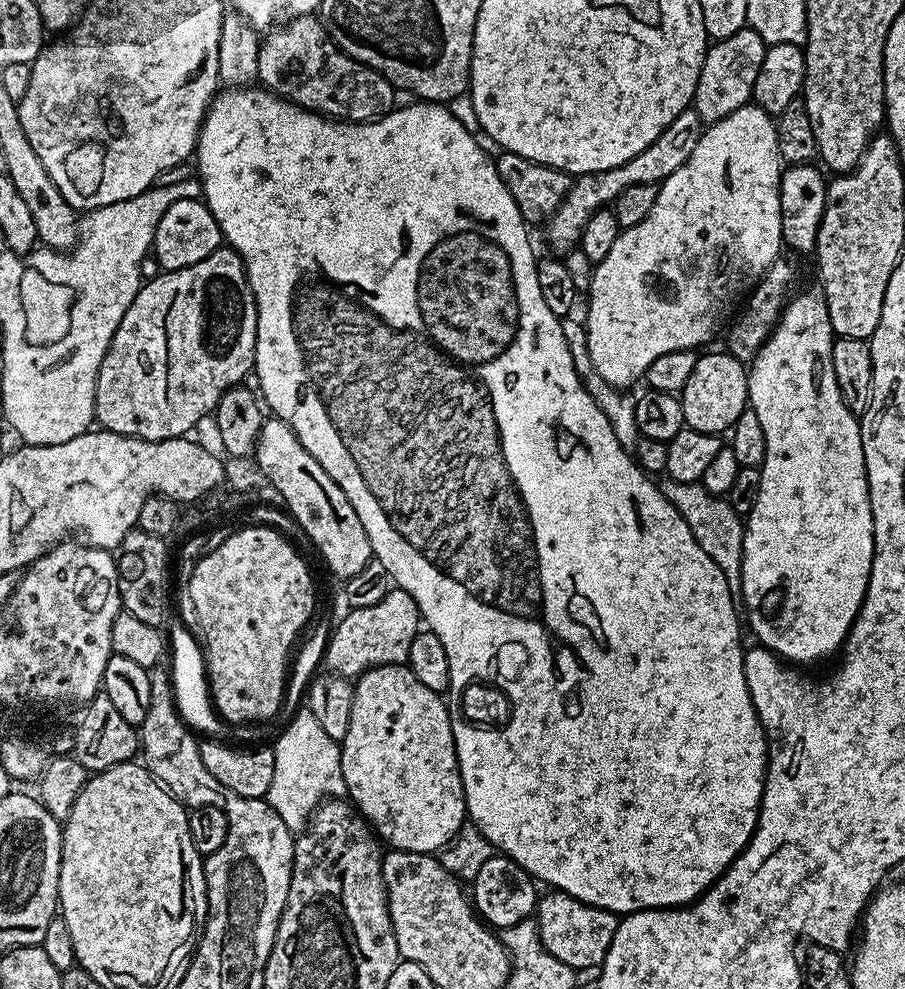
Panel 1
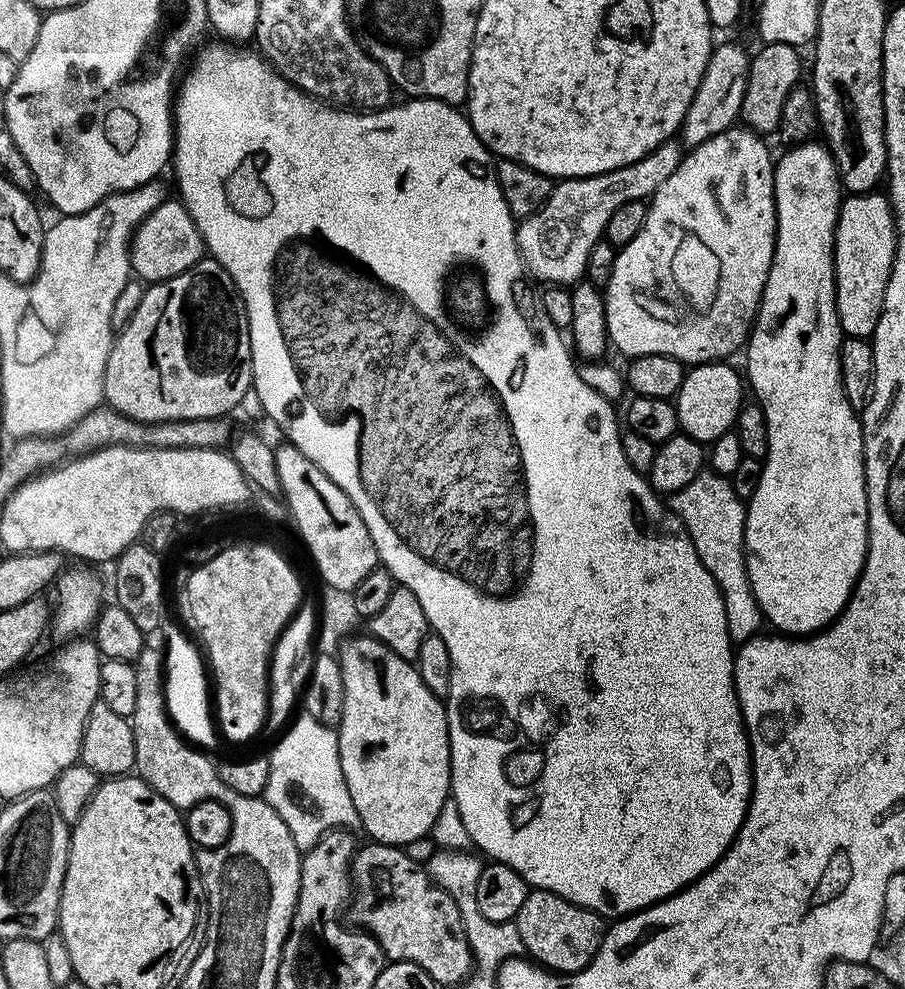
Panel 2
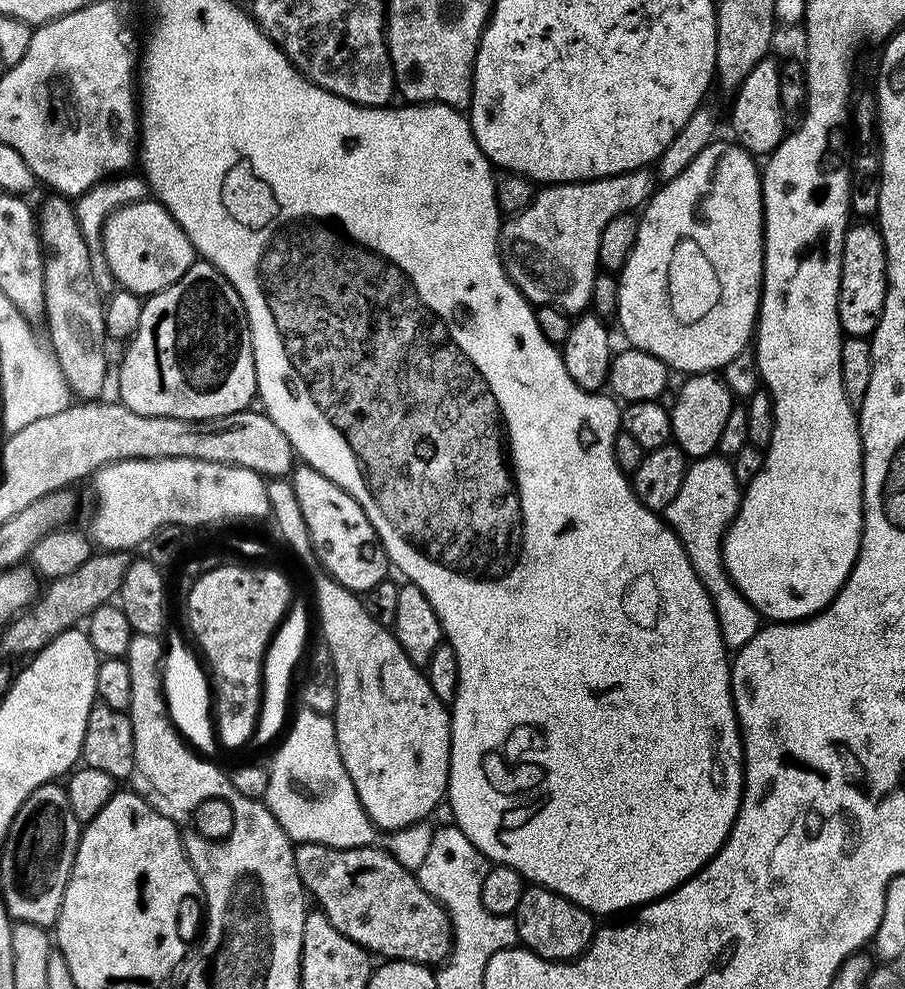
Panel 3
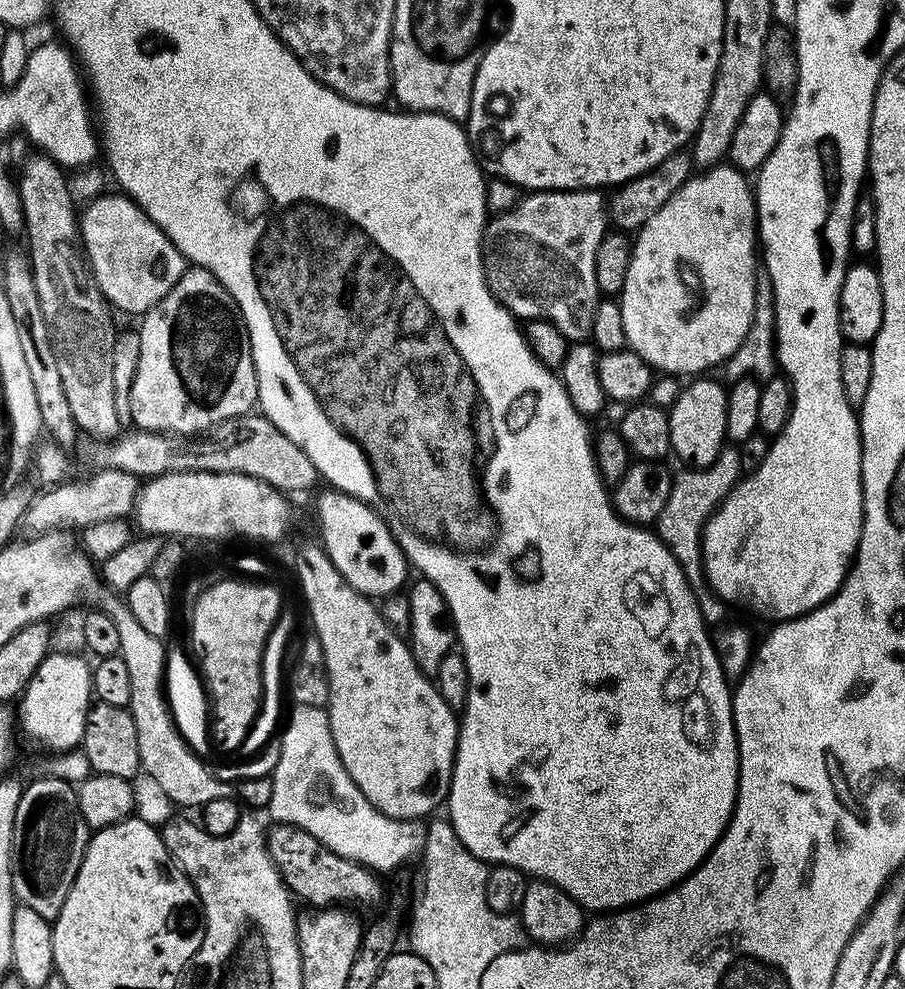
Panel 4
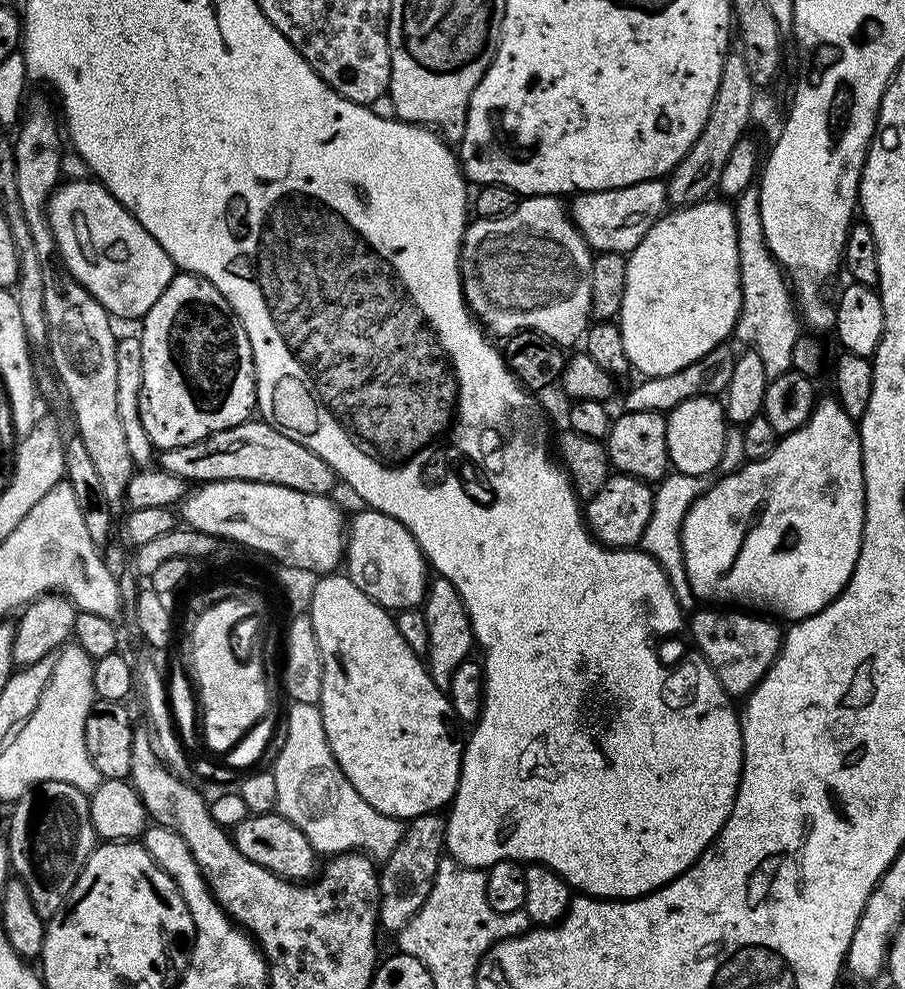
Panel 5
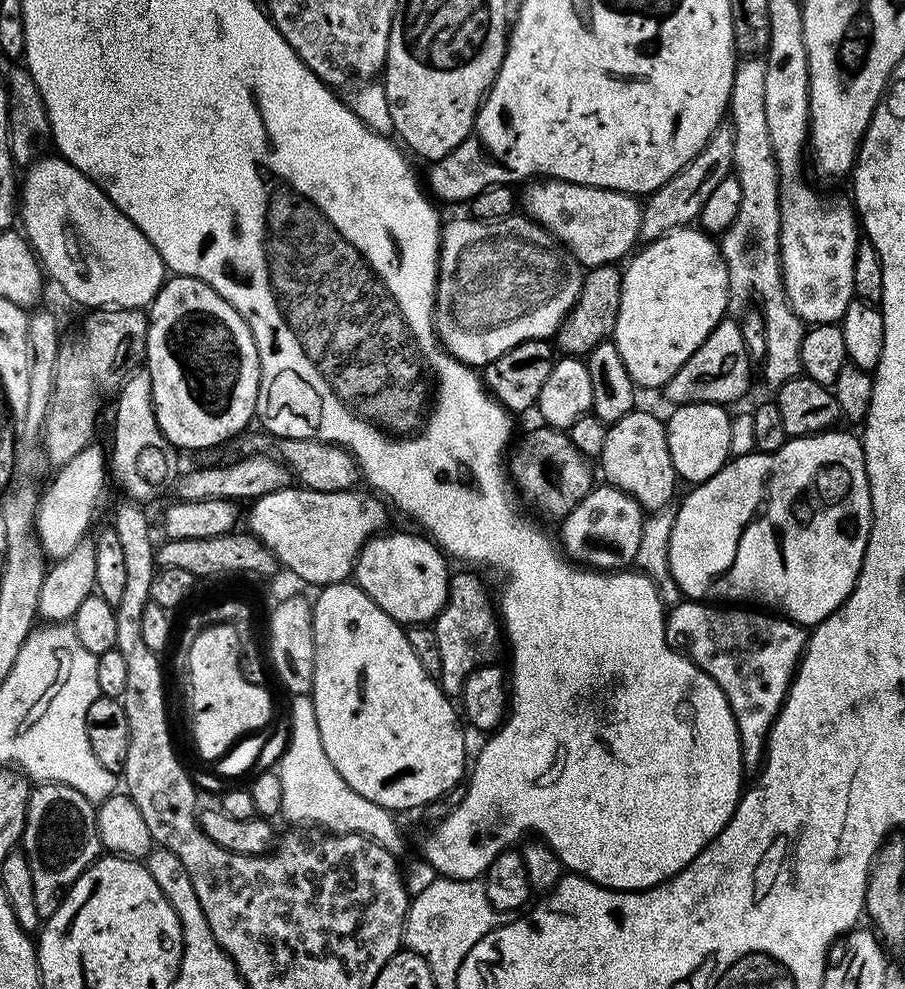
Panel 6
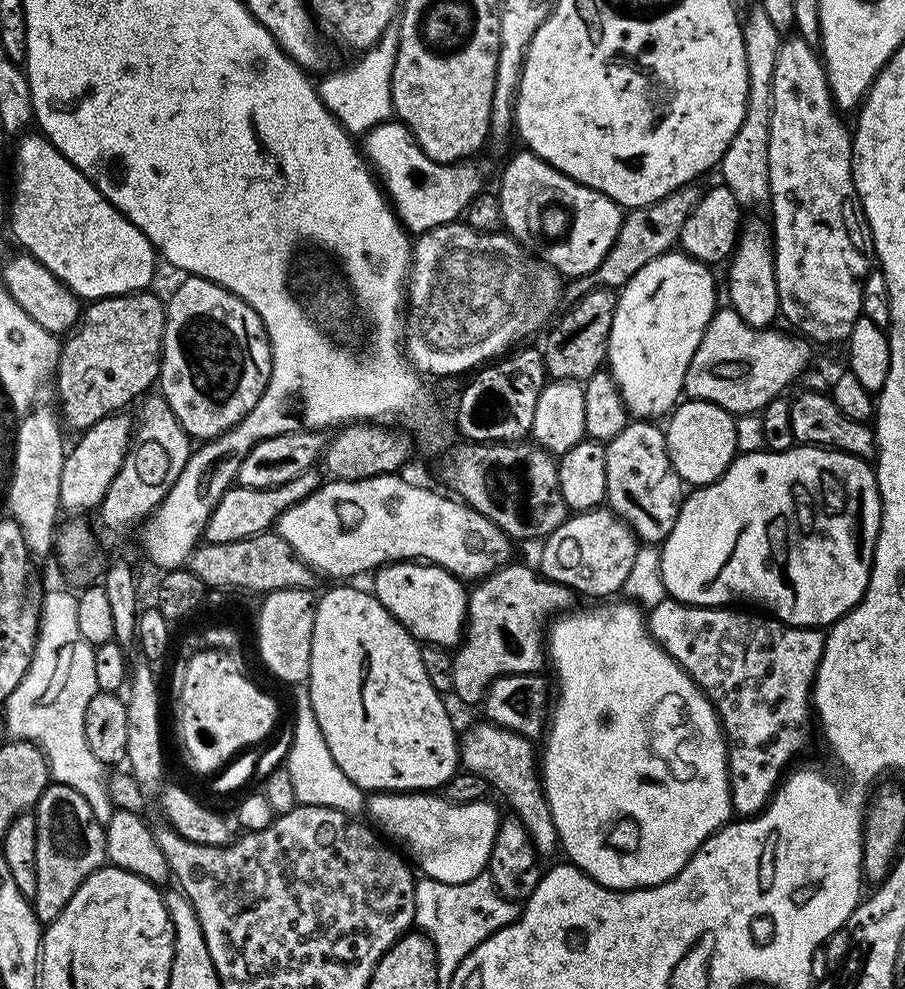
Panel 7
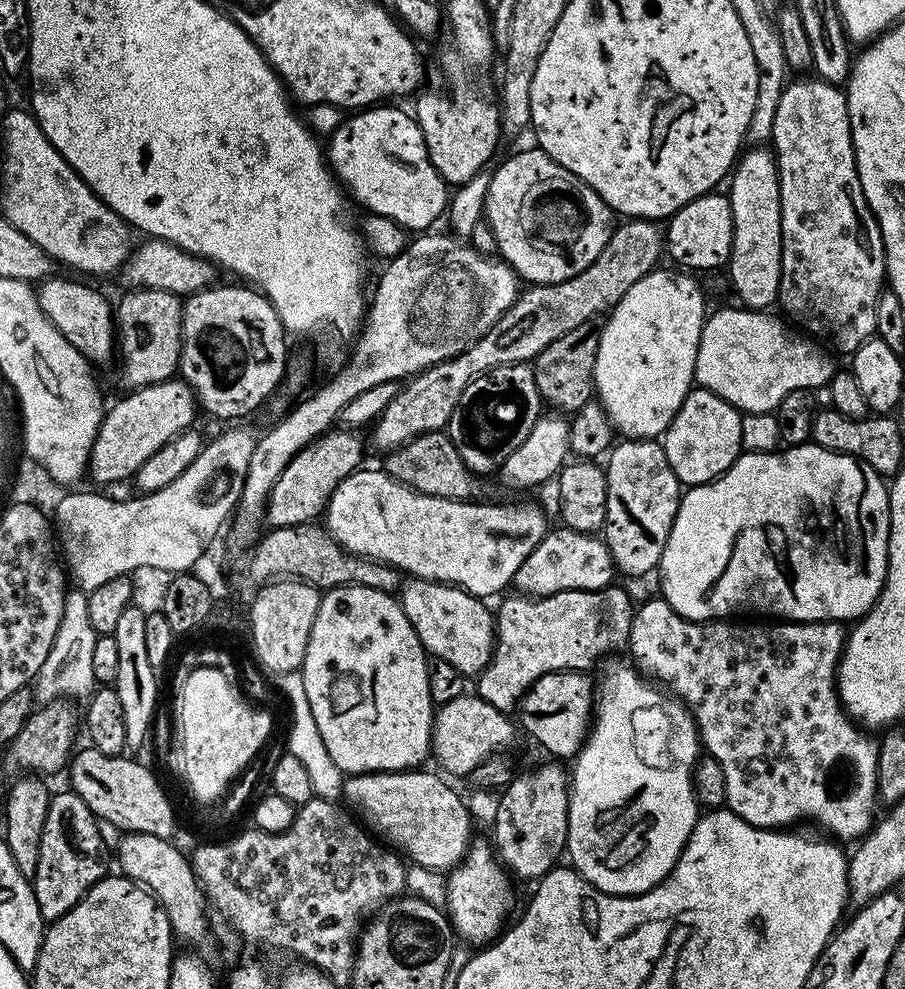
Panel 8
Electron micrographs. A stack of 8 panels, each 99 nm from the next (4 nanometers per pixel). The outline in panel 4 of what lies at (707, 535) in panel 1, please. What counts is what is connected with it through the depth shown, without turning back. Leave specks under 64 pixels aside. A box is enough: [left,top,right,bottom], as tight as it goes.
[654,446,742,626]

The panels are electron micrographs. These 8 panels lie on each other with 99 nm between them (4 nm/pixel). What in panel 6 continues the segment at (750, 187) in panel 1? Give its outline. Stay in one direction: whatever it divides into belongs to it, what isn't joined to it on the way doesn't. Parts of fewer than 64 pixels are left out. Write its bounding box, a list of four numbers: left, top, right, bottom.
[614,226,728,390]

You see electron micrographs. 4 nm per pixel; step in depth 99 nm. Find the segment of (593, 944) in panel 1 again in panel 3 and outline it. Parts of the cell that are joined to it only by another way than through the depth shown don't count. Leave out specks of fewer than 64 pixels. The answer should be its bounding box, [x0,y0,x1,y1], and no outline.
[514,886,598,962]

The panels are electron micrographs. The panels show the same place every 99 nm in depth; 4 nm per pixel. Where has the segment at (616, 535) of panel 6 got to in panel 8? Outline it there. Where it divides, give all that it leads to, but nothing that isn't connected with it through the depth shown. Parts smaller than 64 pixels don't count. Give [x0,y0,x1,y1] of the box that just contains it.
[514,526,618,598]

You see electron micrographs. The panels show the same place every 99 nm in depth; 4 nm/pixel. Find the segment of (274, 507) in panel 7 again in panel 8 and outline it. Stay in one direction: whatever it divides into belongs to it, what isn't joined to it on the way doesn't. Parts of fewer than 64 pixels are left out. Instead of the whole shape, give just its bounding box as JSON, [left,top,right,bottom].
[266,430,364,528]

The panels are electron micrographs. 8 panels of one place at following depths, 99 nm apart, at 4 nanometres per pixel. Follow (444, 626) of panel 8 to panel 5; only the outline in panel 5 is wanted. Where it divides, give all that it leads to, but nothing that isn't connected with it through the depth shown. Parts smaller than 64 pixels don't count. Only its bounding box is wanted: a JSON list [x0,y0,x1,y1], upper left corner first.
[346,510,430,610]

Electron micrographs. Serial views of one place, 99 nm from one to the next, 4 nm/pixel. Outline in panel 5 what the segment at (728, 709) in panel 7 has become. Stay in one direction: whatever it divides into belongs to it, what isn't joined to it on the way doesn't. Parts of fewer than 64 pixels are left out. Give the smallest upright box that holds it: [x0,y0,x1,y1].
[690,606,782,697]

